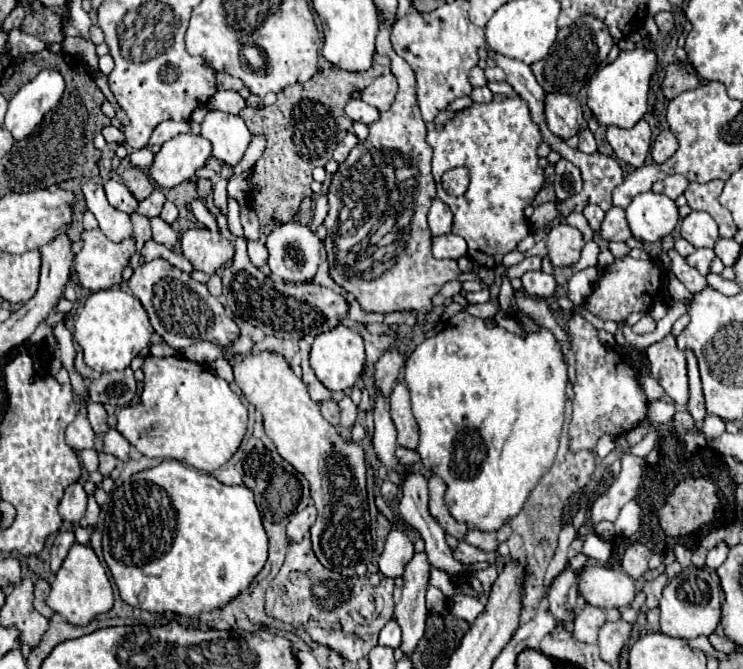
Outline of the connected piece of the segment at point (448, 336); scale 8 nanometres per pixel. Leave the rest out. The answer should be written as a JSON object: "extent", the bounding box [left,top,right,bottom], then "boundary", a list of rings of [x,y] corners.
{"extent":[404,311,568,531],"boundary":[[[462,311],[462,313],[454,315],[446,323],[444,331],[424,339],[410,353],[410,357],[406,359],[406,367],[404,367],[404,381],[408,385],[408,391],[410,391],[410,397],[412,397],[412,413],[416,417],[418,429],[420,429],[418,453],[422,457],[422,465],[430,473],[434,473],[434,475],[438,475],[438,477],[442,477],[446,481],[446,485],[448,485],[446,505],[448,505],[452,517],[456,521],[464,521],[470,527],[476,527],[476,529],[482,529],[482,531],[498,531],[510,517],[520,513],[520,509],[524,507],[524,503],[526,503],[526,499],[530,495],[530,491],[534,489],[538,479],[550,469],[550,465],[552,465],[552,461],[556,457],[558,439],[560,439],[562,425],[564,425],[564,405],[566,405],[564,389],[566,389],[568,375],[566,375],[566,363],[562,361],[562,353],[560,353],[560,347],[558,347],[554,335],[548,333],[546,329],[540,329],[540,333],[528,333],[528,337],[522,339],[518,335],[508,333],[502,327],[488,329],[482,319],[472,317],[472,315]]]}

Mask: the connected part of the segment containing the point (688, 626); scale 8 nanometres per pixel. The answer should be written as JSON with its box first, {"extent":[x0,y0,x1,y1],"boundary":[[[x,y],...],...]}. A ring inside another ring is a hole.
{"extent":[660,569,722,639],"boundary":[[[686,569],[686,577],[696,577],[700,581],[704,581],[706,589],[700,595],[686,595],[684,599],[680,599],[678,589],[684,583],[684,577],[676,577],[672,583],[668,583],[662,591],[662,599],[660,599],[660,627],[662,633],[670,635],[670,637],[682,637],[682,639],[692,639],[698,635],[710,635],[716,631],[718,623],[720,623],[720,613],[722,613],[722,591],[720,591],[720,579],[716,573],[704,571],[704,569]]]}

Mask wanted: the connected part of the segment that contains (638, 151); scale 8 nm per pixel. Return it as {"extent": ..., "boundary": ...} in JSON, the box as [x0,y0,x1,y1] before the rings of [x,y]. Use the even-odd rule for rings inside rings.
{"extent":[606,119,652,167],"boundary":[[[644,119],[638,121],[632,129],[608,127],[606,137],[614,149],[614,155],[620,161],[624,161],[632,167],[644,165],[644,161],[650,153],[650,143],[652,143],[652,131]]]}

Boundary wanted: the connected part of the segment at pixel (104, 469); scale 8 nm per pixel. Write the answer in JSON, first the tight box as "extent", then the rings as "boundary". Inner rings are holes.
{"extent":[100,453,120,477],"boundary":[[[100,453],[100,473],[104,475],[104,477],[108,477],[108,473],[116,467],[120,463],[120,459],[116,459],[114,455],[108,455],[108,453]]]}

